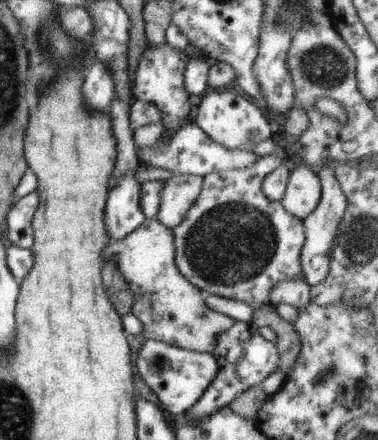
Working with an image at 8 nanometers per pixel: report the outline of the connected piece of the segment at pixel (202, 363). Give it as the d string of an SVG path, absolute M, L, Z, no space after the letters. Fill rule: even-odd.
M148 339L143 343L137 355L137 373L157 395L161 407L171 415L182 418L203 397L207 387L213 383L221 371L212 353L197 353L188 349L179 349L162 341Z

